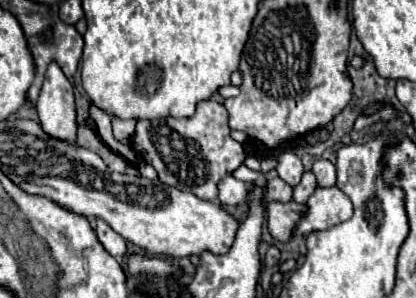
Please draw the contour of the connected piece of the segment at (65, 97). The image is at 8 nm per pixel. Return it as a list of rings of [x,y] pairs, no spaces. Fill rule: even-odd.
[[[58,64],[48,66],[36,110],[40,126],[50,138],[60,138],[64,142],[76,140],[74,88]]]

